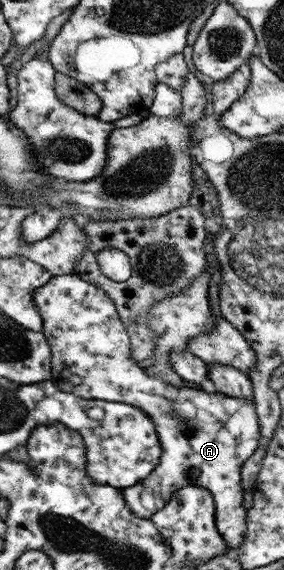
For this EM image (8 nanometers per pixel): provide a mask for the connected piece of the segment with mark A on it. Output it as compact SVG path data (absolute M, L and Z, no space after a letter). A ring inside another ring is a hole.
M76 273L53 276L47 285L33 292L35 304L43 316L43 333L47 336L52 350L53 371L50 380L62 390L74 393L82 399L120 402L134 407L142 406L152 417L162 439L163 453L160 469L148 477L148 481L124 488L128 505L136 515L151 519L159 509L162 509L173 497L174 493L196 486L208 489L215 500L215 520L222 539L234 550L246 539L246 507L242 507L242 485L240 471L242 463L250 457L250 453L258 447L258 437L261 437L258 410L255 404L248 400L230 397L222 392L208 393L200 387L178 387L167 384L160 378L149 376L131 355L130 334L127 332L115 302L107 293L95 287L90 282L83 281Z

